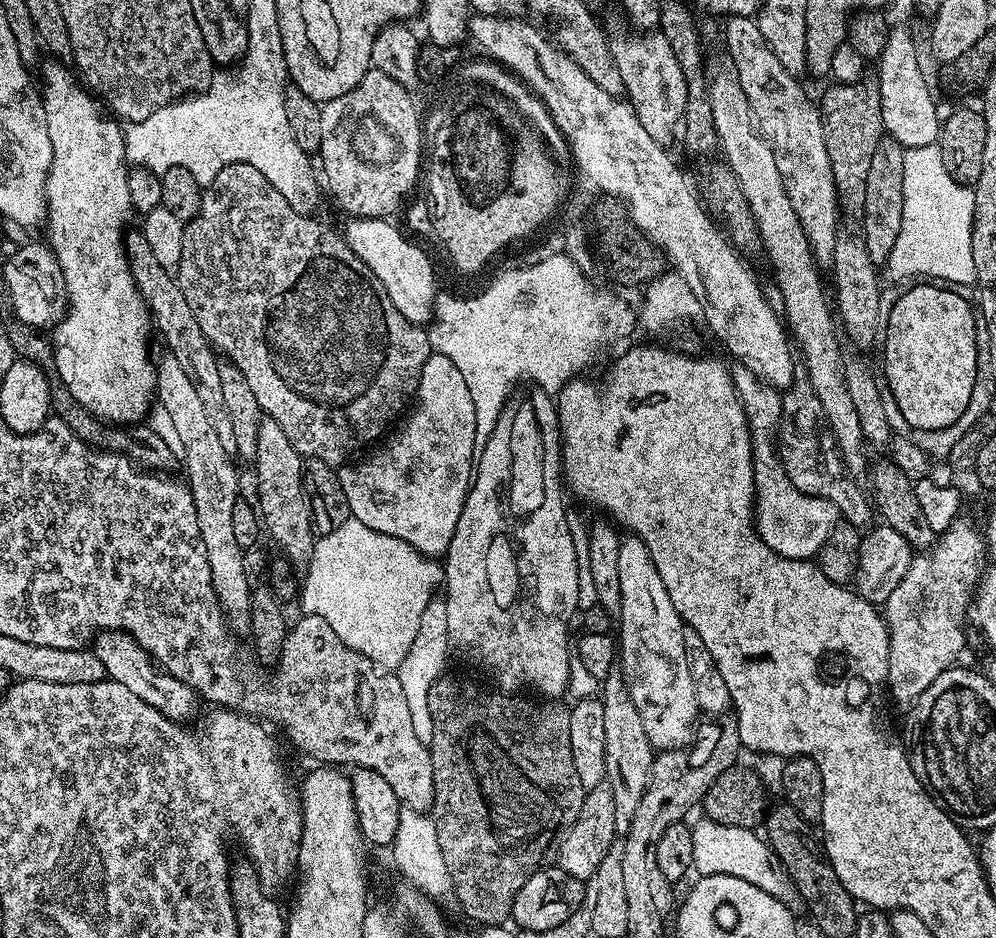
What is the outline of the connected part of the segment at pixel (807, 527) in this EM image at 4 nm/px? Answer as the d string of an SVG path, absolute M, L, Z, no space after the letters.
M736 366L731 369L732 383L736 385L736 393L740 396L740 401L744 404L744 413L748 419L748 429L752 431L752 469L754 470L754 490L756 499L754 501L754 523L756 533L780 556L785 556L791 560L812 560L819 552L822 542L830 538L830 530L834 530L836 524L841 523L842 517L828 500L823 500L820 496L811 496L794 486L786 474L783 464L780 463L778 455L778 425L782 419L780 415L781 393L776 390L769 390L764 387L752 371L743 366Z

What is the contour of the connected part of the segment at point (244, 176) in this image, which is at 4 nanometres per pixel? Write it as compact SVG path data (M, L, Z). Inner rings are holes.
M228 164L218 170L214 182L210 182L201 191L198 214L184 225L182 258L174 275L190 311L194 318L198 318L198 326L202 326L202 334L206 334L213 349L226 358L227 363L242 370L242 378L250 382L250 390L254 390L254 398L258 398L261 413L278 422L293 443L294 450L302 457L312 462L340 466L347 461L344 460L347 456L355 457L359 448L367 449L375 445L389 431L388 423L400 411L403 413L409 407L422 378L422 366L426 366L426 358L432 355L434 349L428 340L427 331L421 325L412 324L402 314L398 314L398 306L390 302L382 282L378 282L378 278L364 265L362 258L358 258L358 254L350 250L343 235L337 229L335 232L318 221L319 219L311 216L298 214L298 210L294 210L294 206L290 206L290 202L286 202L286 198L282 198L282 194L278 194L278 190L270 186L270 182L266 182L262 170L254 170L254 166L249 164Z

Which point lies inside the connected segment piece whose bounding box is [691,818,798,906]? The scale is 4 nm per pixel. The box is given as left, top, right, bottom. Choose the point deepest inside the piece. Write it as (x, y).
(718, 849)

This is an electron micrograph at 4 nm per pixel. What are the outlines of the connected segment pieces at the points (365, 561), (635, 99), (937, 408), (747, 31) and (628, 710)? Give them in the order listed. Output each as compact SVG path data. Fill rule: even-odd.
M349 518L342 522L336 530L319 537L315 541L312 560L309 562L304 575L306 575L304 584L302 580L302 589L298 594L298 601L300 600L301 606L304 607L303 611L307 615L317 616L326 621L330 626L330 630L334 630L334 634L338 634L338 638L342 638L342 642L346 642L346 646L358 650L364 656L369 656L375 664L396 670L403 659L406 658L406 654L411 648L411 643L414 642L419 622L422 618L422 612L426 608L427 603L437 595L438 589L441 587L444 570L439 559L422 555L418 550L414 550L414 546L402 542L402 538L390 538L390 534L378 534L378 530L370 530L370 526L362 526L362 522Z
M661 33L632 35L609 39L612 58L623 80L626 98L645 127L646 134L659 144L667 145L684 118L688 101L686 78L673 48Z
M916 282L911 286L913 288L908 288L896 301L892 304L892 309L887 309L886 312L886 327L882 332L882 344L884 340L884 376L883 379L886 381L886 392L890 397L892 395L891 403L894 405L896 403L896 408L900 411L900 416L909 424L912 428L918 428L921 433L924 433L928 430L942 430L943 428L948 428L950 425L956 421L958 418L962 418L964 413L962 410L963 404L968 403L968 396L970 395L970 362L978 366L978 352L970 352L970 326L978 318L977 313L972 312L972 308L968 305L968 300L964 296L959 296L959 291L953 290L948 286L941 286L936 282Z
M729 16L723 21L724 44L732 55L731 67L736 81L746 94L756 131L770 146L778 174L786 186L786 198L802 222L802 230L810 242L817 265L831 265L836 237L841 231L842 209L836 199L834 174L830 170L830 154L826 154L824 127L819 107L804 93L797 77L790 75L774 58L774 50L766 46L759 23L751 16ZM840 228L840 229L839 229Z
M613 670L602 681L602 715L606 733L606 783L612 787L614 794L614 826L617 833L626 834L652 773L654 749L646 738L638 706L634 706L628 693L623 671Z

